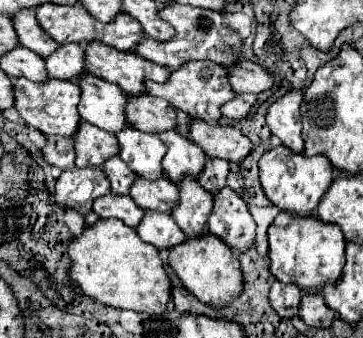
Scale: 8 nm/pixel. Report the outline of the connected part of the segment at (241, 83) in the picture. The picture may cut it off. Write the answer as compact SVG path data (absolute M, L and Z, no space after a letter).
M240 61L236 69L228 75L230 85L236 93L262 93L274 87L274 77L252 61Z

